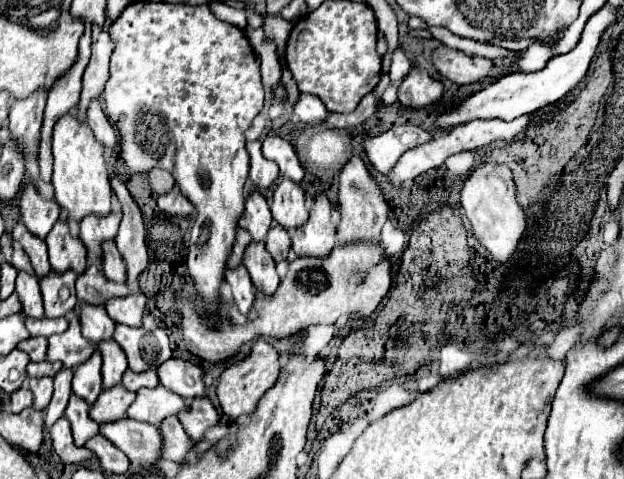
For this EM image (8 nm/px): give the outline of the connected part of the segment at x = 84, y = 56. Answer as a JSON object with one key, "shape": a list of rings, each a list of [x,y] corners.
{"shape":[[[86,23],[86,31],[80,39],[78,47],[78,61],[76,65],[50,89],[48,93],[48,103],[44,109],[44,123],[42,123],[42,141],[40,141],[40,173],[44,181],[50,181],[52,175],[52,131],[56,121],[70,113],[72,107],[78,105],[80,101],[80,89],[82,89],[82,73],[84,67],[90,59],[90,43],[92,43],[92,29]]]}

